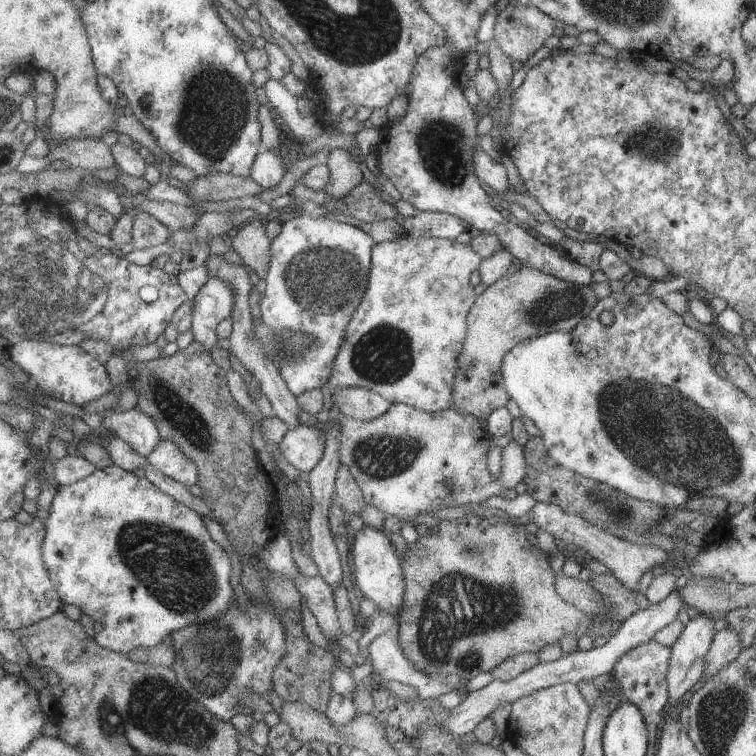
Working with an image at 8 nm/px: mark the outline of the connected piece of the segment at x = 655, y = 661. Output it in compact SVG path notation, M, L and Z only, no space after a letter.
M652 639L625 652L614 665L612 674L621 686L623 698L633 702L645 717L652 712L661 712L671 702L667 683L670 657L671 648Z

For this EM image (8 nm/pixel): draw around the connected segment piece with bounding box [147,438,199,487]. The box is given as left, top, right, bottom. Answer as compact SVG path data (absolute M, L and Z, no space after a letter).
M161 438L147 458L155 469L184 486L190 487L199 481L198 467L171 440Z

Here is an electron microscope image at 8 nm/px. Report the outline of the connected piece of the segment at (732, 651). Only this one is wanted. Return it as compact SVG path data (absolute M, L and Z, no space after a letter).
M729 624L714 635L710 650L705 656L704 681L713 677L722 667L743 651L738 632Z

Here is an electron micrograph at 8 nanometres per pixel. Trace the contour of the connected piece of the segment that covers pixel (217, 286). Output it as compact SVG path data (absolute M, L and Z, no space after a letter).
M210 278L194 297L192 307L193 340L210 353L217 345L217 326L231 316L234 292L223 280Z

